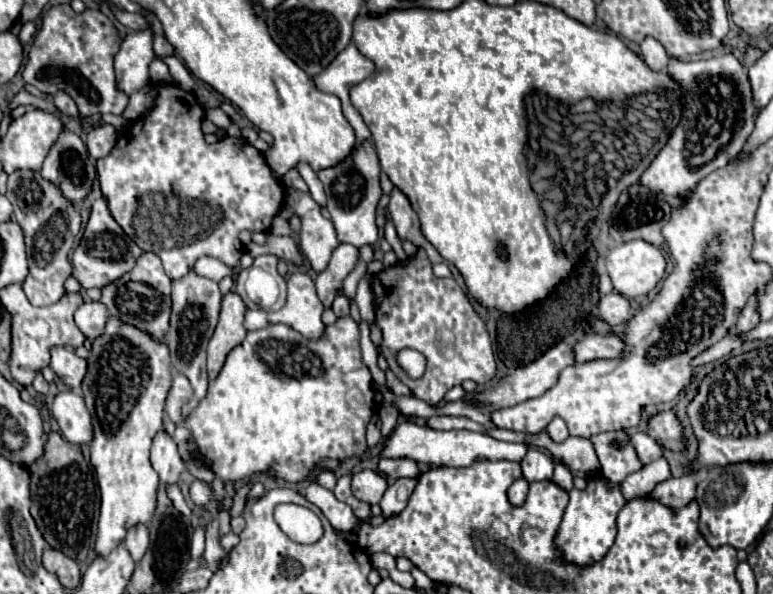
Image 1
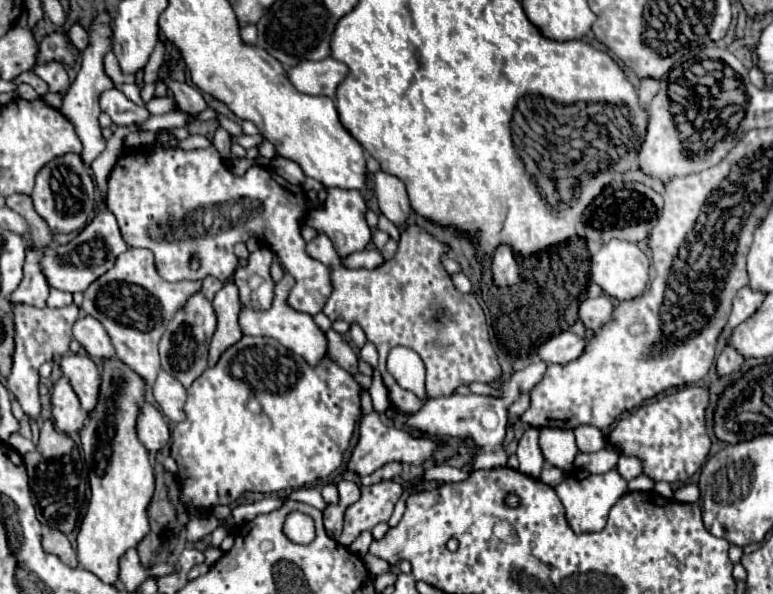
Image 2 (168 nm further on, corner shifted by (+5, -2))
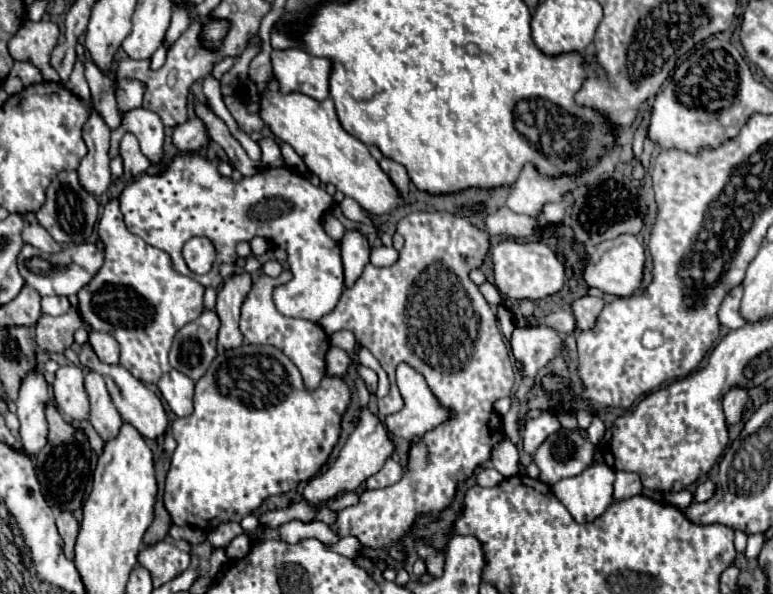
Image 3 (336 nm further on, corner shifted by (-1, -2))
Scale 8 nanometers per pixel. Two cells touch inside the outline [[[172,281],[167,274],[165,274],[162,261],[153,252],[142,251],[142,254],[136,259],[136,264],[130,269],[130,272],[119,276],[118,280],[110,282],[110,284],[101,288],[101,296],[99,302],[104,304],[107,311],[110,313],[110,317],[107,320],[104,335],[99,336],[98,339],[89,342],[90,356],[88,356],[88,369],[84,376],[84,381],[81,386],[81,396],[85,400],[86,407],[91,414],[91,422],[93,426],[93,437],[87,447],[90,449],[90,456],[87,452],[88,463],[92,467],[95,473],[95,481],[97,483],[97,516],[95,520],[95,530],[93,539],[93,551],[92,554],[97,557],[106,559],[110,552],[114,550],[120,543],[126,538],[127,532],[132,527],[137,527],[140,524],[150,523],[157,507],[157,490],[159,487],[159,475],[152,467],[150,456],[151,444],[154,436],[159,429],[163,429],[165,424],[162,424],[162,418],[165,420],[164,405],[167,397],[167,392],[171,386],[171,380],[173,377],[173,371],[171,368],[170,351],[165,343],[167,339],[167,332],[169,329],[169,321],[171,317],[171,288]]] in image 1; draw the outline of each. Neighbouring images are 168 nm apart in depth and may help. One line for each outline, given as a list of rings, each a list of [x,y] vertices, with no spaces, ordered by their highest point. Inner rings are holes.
[[[142,251],[130,272],[101,288],[99,302],[107,308],[110,317],[118,319],[119,323],[138,328],[138,331],[145,332],[159,344],[164,344],[171,317],[172,281],[165,274],[160,258],[153,252]]]
[[[113,317],[107,320],[104,335],[89,342],[89,349],[88,369],[82,382],[81,396],[91,414],[93,437],[87,447],[87,450],[90,449],[87,458],[98,487],[92,554],[106,559],[114,548],[123,543],[130,528],[147,525],[156,511],[159,475],[152,467],[149,456],[154,436],[165,427],[162,418],[165,420],[164,405],[173,371],[166,343],[159,344],[145,332],[129,324],[119,323]]]

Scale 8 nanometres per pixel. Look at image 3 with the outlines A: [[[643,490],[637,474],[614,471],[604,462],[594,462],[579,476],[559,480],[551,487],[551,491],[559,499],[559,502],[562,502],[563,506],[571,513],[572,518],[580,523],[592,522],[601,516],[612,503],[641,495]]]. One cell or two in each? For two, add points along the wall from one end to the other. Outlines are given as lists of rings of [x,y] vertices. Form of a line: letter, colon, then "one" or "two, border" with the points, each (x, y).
A: two, border (616, 471), (612, 483), (612, 499), (614, 501)

